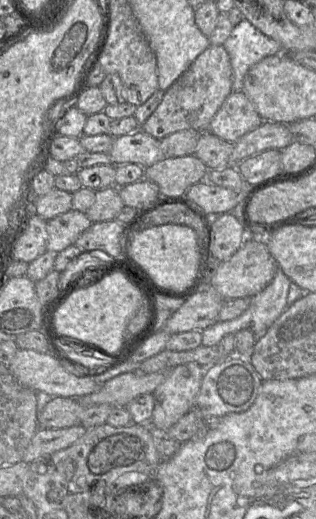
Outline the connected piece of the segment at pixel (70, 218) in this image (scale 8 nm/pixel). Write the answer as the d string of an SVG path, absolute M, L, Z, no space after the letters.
M69 210L48 220L47 251L61 252L74 245L78 237L92 225L85 213Z

